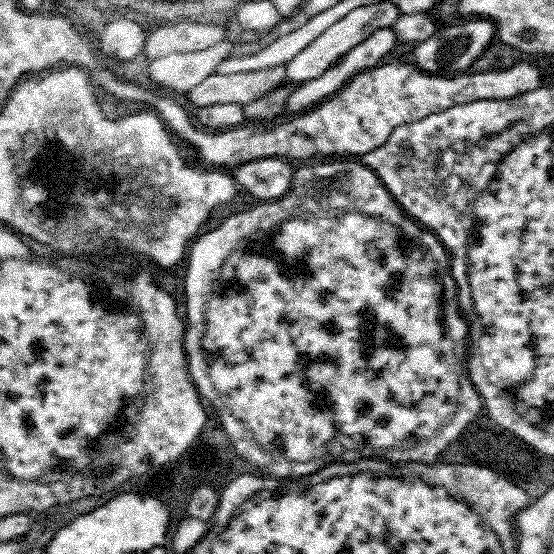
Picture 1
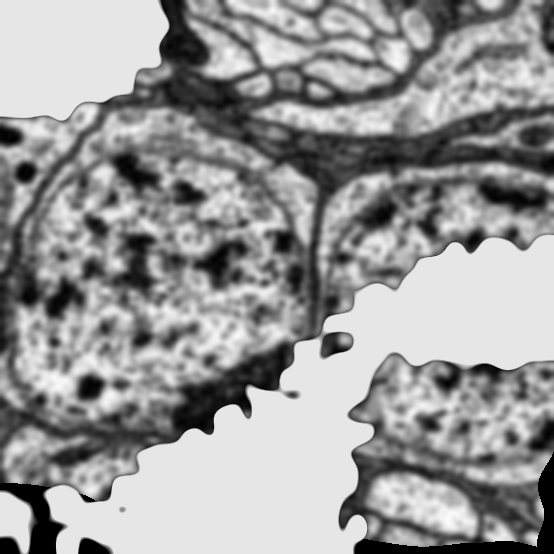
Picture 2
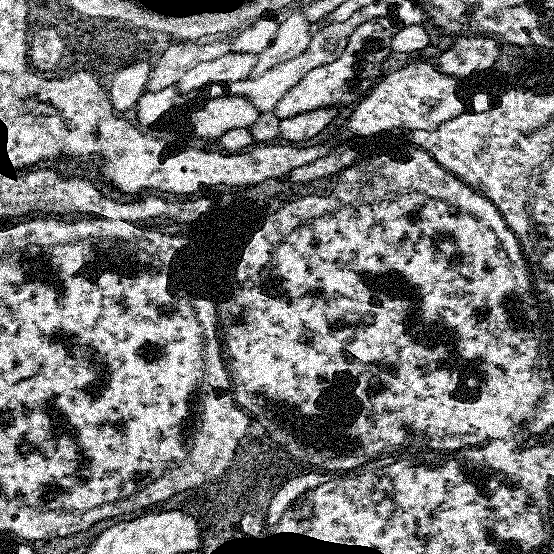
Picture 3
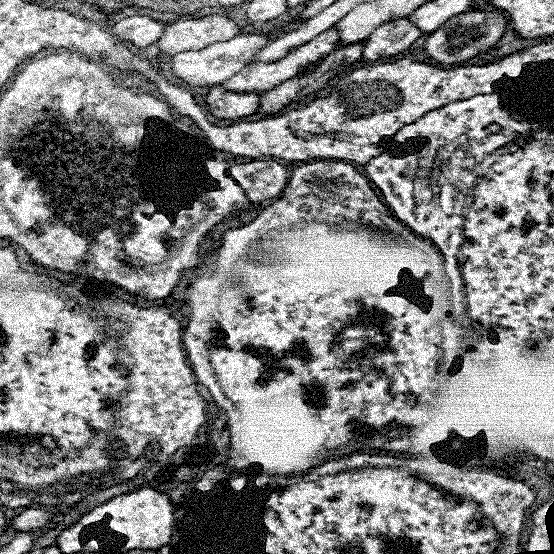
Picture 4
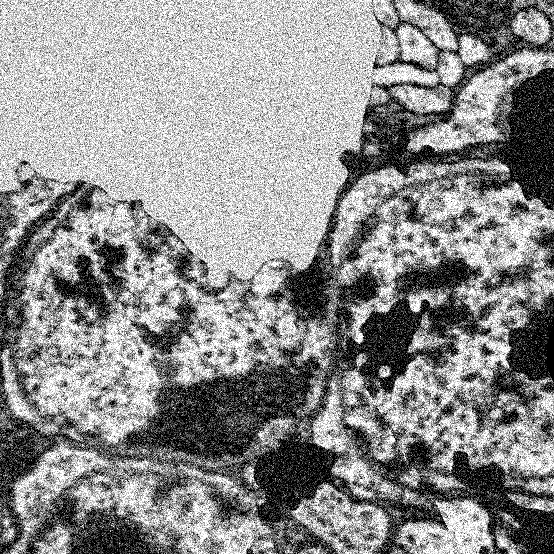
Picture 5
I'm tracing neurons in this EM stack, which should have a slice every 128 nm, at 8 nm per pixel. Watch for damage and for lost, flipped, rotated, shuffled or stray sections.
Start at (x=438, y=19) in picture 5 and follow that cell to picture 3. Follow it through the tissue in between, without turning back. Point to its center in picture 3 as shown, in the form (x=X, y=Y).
(x=177, y=60)

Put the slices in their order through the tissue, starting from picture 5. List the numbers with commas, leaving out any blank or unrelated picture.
5, 2, 3, 1, 4

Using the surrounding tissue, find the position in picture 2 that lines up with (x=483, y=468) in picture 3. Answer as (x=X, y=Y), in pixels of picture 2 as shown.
(x=63, y=452)

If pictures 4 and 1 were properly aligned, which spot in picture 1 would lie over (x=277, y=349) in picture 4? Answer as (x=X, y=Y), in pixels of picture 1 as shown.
(x=277, y=349)

